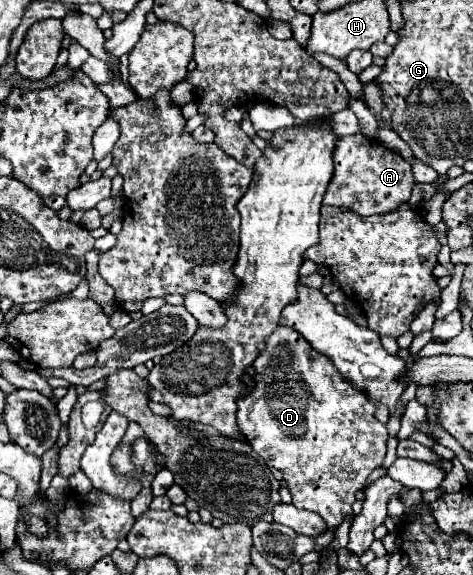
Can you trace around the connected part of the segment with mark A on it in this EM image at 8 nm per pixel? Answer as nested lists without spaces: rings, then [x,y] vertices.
[[[364,134],[342,136],[334,150],[334,178],[324,194],[324,204],[342,206],[362,216],[386,214],[398,204],[408,202],[414,188],[414,176],[410,164],[394,150],[382,146],[378,140]]]

